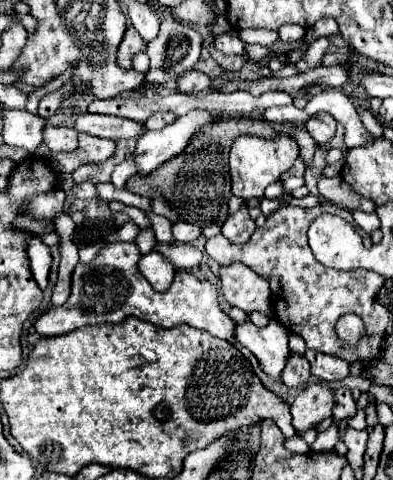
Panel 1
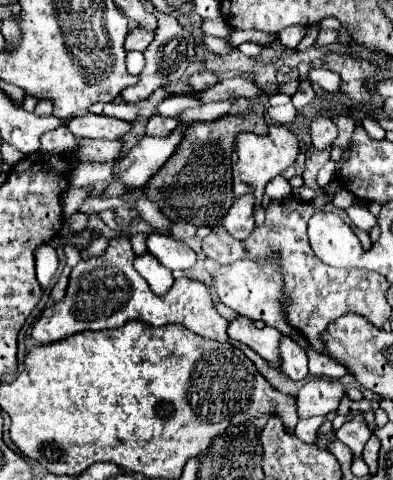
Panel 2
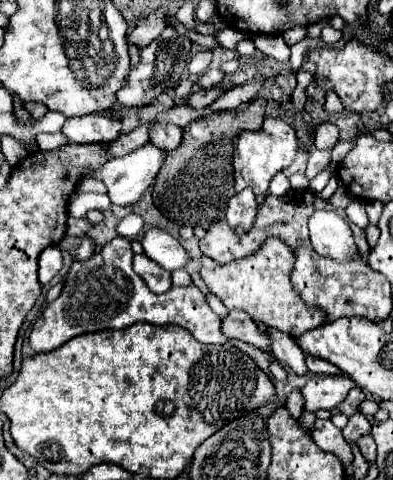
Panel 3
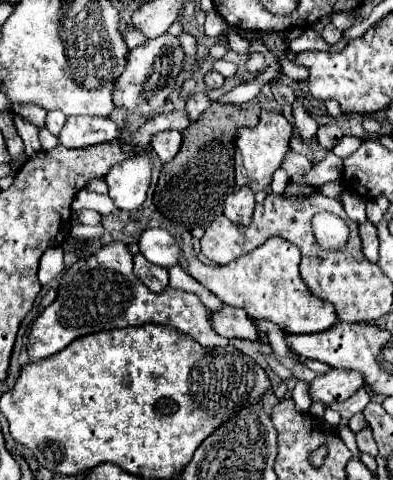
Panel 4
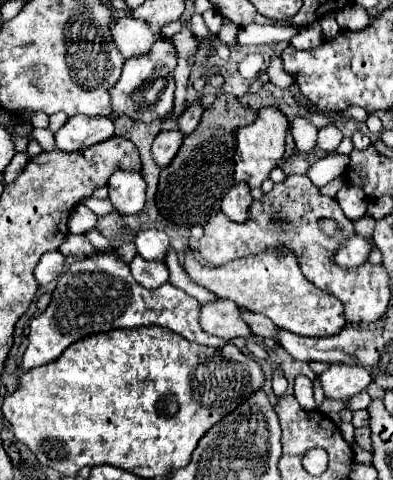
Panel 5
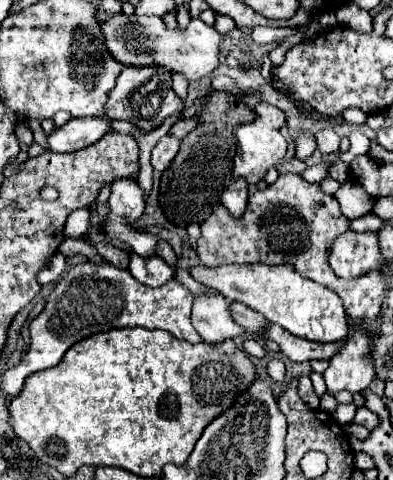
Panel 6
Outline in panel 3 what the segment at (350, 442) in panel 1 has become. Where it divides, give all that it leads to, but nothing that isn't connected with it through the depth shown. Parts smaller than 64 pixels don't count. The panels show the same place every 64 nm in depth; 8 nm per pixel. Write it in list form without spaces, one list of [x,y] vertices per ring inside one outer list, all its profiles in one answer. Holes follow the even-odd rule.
[[[354,414],[350,420],[348,420],[348,424],[346,424],[346,428],[342,430],[342,434],[344,434],[344,438],[346,440],[358,440],[360,436],[364,436],[364,432],[370,432],[370,422],[366,420],[366,416],[364,414]]]

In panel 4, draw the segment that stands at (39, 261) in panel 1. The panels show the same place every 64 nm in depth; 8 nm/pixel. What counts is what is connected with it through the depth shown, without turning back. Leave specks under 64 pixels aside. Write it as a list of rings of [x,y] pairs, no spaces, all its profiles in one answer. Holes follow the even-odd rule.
[[[52,248],[52,250],[44,252],[44,256],[40,258],[40,268],[38,268],[40,284],[48,284],[62,270],[64,270],[64,252],[62,252],[62,248]]]

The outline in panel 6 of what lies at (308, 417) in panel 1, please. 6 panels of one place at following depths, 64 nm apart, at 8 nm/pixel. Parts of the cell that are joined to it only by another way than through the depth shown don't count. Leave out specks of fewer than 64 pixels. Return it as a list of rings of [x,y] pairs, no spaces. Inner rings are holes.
[[[350,324],[340,352],[330,360],[328,370],[322,374],[328,392],[348,390],[350,394],[362,392],[376,378],[376,368],[372,360],[374,352],[374,330],[368,324]]]

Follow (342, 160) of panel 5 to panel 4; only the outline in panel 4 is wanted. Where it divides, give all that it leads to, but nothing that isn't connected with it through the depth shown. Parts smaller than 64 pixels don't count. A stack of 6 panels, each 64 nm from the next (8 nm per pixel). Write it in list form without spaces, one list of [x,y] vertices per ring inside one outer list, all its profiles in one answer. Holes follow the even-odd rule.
[[[328,152],[322,162],[318,162],[307,175],[295,174],[291,181],[298,184],[308,184],[311,186],[324,186],[330,181],[342,179],[342,170],[344,170],[344,160],[338,158],[334,152]]]

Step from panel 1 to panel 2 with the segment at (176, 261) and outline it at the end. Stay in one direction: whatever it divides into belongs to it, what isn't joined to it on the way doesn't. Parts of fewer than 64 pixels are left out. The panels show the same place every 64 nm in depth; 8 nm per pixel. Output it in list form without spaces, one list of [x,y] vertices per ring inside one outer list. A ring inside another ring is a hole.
[[[152,232],[146,240],[146,246],[148,252],[170,270],[188,270],[196,262],[196,254],[192,252],[192,248],[166,234]]]

